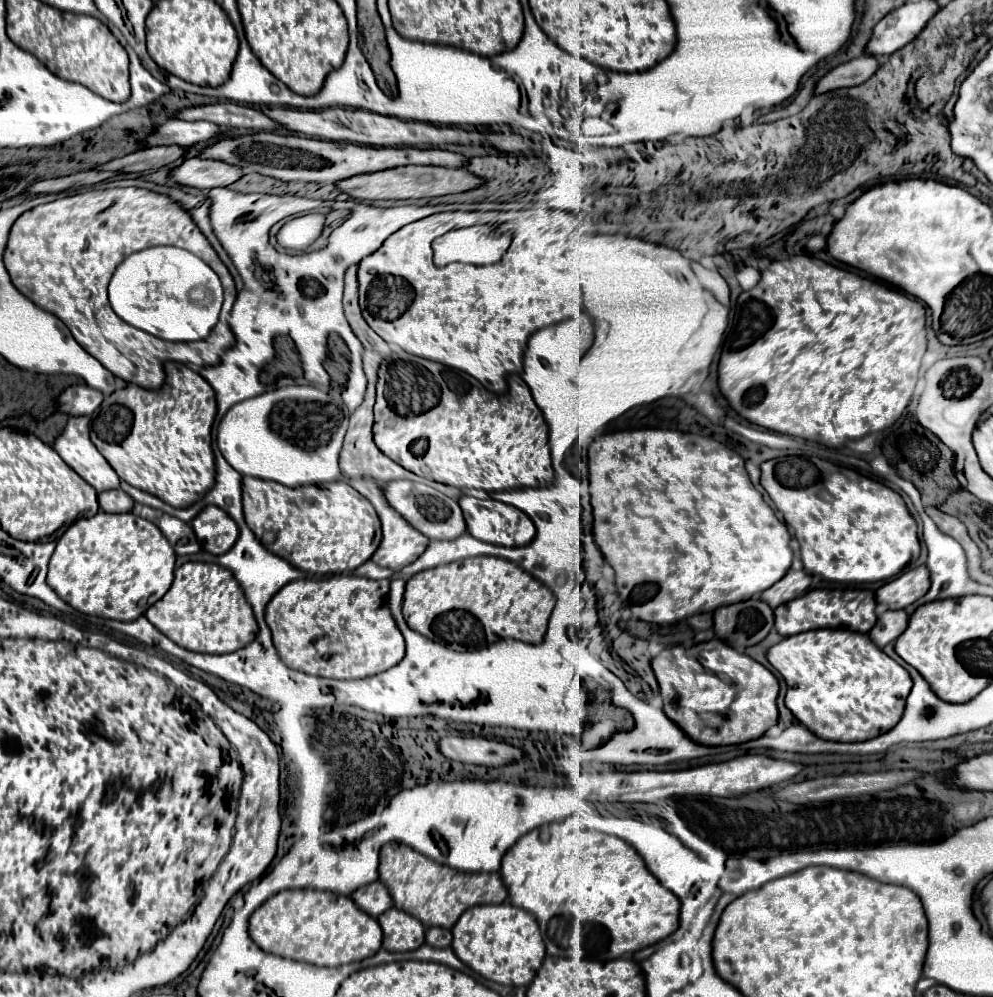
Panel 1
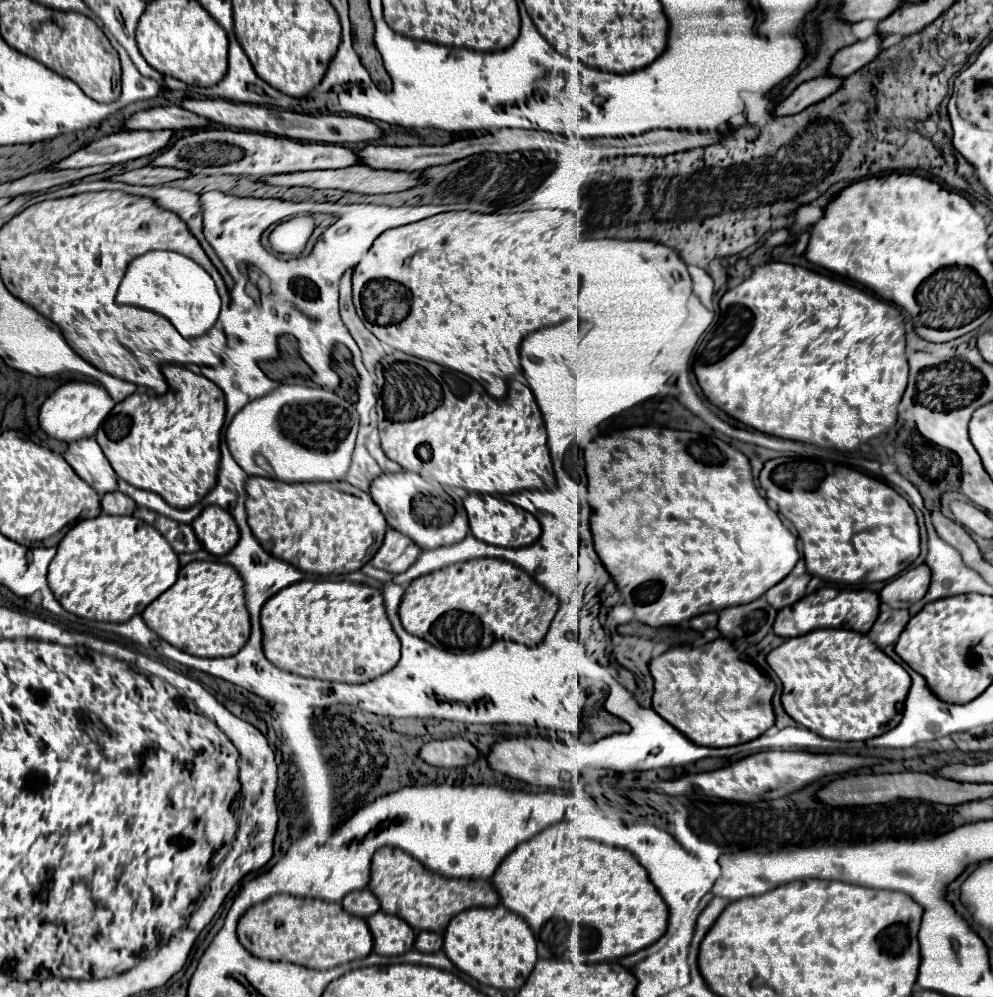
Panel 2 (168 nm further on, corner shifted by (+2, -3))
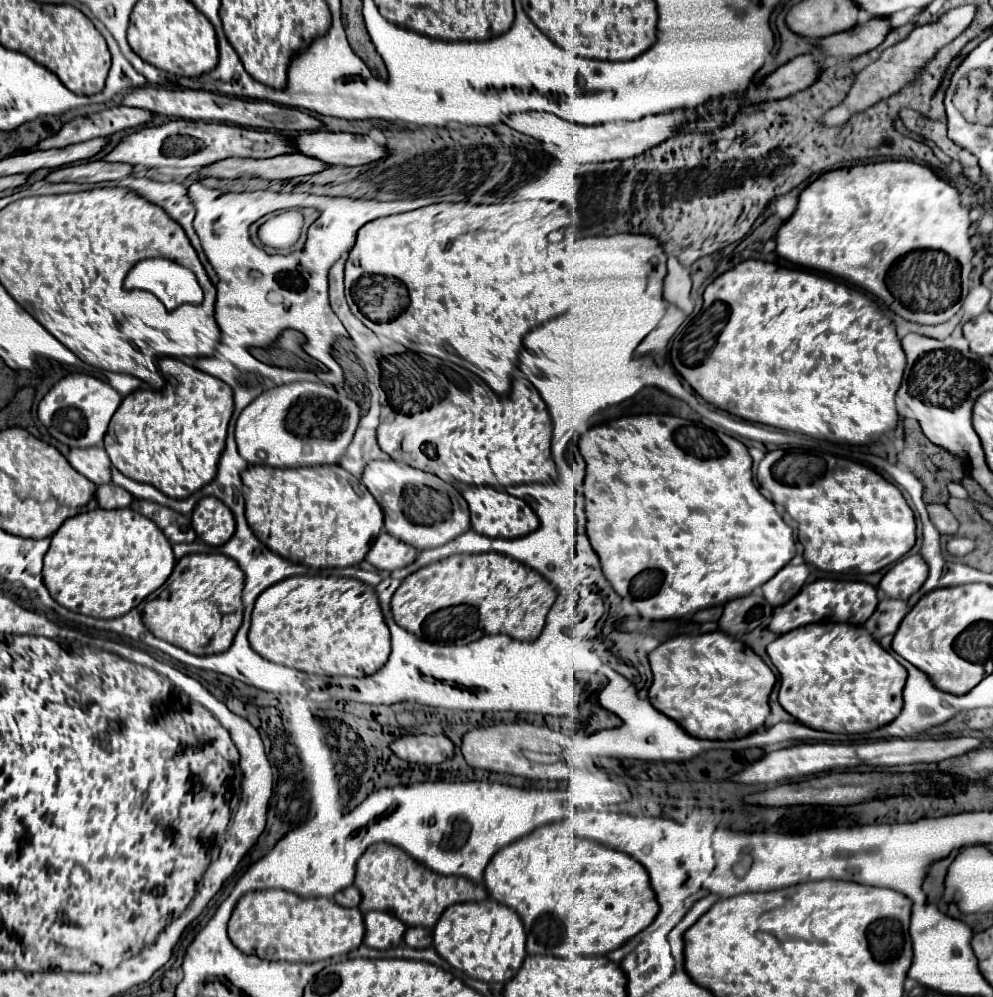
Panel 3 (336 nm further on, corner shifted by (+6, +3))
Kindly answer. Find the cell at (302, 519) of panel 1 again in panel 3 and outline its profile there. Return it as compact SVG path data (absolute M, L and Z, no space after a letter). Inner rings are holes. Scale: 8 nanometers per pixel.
M247 466L243 472L243 498L245 518L257 538L275 554L291 558L297 564L311 568L347 568L357 566L369 552L371 542L383 528L383 512L371 492L361 480L353 478L341 466L315 466L315 468L269 468Z

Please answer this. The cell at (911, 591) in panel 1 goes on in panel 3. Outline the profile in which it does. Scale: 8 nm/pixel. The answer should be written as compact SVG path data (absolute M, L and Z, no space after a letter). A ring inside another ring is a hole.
M915 554L895 562L891 570L883 576L879 588L889 598L907 600L911 594L915 594L923 586L925 580L927 580L927 564L919 554Z

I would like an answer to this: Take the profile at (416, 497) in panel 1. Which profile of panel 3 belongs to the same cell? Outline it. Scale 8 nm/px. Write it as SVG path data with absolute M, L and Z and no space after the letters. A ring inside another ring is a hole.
M395 460L369 462L365 466L361 482L367 486L367 490L381 506L385 514L387 532L415 546L417 550L443 546L445 542L457 538L459 534L471 528L465 498L451 484L443 482L431 472L415 470Z

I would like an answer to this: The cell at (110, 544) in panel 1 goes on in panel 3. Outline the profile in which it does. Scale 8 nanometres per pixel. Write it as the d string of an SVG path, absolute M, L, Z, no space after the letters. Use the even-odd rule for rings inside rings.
M129 508L93 510L69 518L51 538L43 580L61 606L93 616L119 618L137 608L173 572L175 556L165 534L145 516Z

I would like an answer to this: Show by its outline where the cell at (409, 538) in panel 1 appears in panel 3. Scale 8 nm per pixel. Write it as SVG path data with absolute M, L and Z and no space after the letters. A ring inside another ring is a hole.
M381 532L377 536L377 540L373 542L369 554L365 556L365 560L369 564L373 564L377 570L397 570L403 568L407 564L411 564L417 558L419 550L401 542L399 538L393 538L389 532Z

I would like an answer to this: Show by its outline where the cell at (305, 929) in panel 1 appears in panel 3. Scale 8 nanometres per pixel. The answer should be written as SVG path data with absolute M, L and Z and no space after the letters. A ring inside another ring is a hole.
M261 890L245 894L229 920L229 938L245 954L255 954L265 960L289 960L289 962L319 962L331 956L351 952L363 944L363 914L359 908L343 908L329 898L301 898L283 890Z

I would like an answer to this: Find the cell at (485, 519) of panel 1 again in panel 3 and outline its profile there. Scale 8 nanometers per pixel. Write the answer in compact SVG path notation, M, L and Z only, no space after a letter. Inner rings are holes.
M469 486L463 490L463 498L469 504L471 512L471 528L477 534L491 536L491 538L521 538L539 528L539 518L525 500L519 500L505 490L497 490L491 486Z

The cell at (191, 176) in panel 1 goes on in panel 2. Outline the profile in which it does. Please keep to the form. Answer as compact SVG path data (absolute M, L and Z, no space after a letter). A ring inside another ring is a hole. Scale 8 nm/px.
M137 168L137 170L129 170L117 176L111 176L109 180L113 182L125 182L125 184L143 184L143 186L155 186L155 184L165 184L177 178L187 178L189 172L185 170L173 170L173 168Z

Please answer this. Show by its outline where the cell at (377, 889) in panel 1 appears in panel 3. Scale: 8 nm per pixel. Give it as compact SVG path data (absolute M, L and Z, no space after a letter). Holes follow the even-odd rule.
M349 886L335 894L335 902L345 908L357 908L361 904L361 892L355 886Z

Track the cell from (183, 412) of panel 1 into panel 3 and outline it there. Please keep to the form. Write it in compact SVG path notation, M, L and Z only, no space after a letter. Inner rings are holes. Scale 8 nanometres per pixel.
M159 358L157 366L165 378L165 386L161 390L135 390L133 394L123 398L121 406L109 422L103 446L113 466L127 478L149 483L171 498L187 498L215 478L217 462L225 448L227 424L233 410L233 392L223 380L187 366L181 360Z

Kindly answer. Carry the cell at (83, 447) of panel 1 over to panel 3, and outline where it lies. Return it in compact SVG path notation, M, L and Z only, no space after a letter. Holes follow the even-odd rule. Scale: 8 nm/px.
M103 446L71 448L67 460L77 472L81 472L97 486L111 482L111 460L107 452L103 452Z

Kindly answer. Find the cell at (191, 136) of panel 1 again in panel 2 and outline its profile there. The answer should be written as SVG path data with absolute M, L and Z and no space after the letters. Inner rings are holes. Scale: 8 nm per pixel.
M135 130L135 132L119 132L103 136L87 144L85 148L73 152L61 162L53 164L49 170L65 170L65 168L85 168L99 164L119 164L141 156L151 156L163 150L171 138L171 130Z

